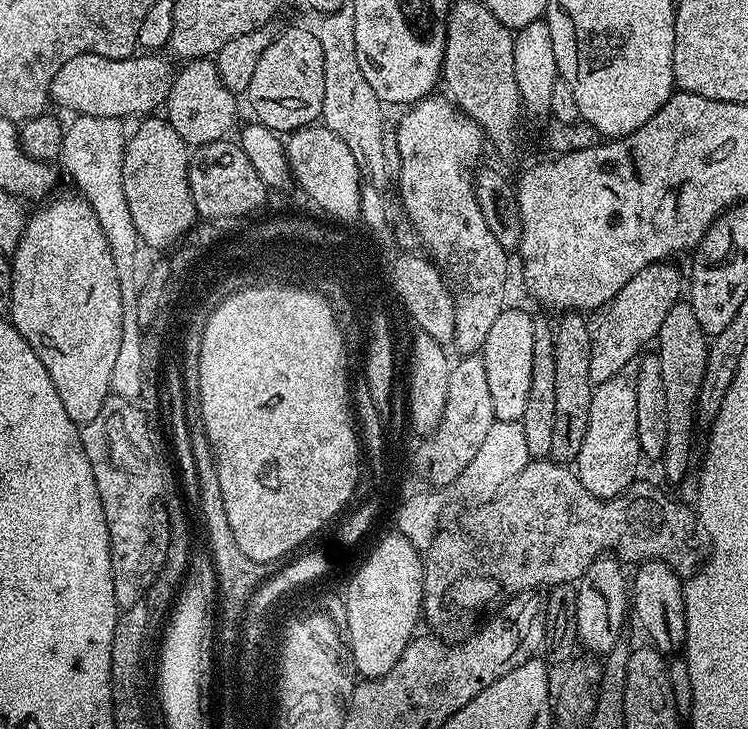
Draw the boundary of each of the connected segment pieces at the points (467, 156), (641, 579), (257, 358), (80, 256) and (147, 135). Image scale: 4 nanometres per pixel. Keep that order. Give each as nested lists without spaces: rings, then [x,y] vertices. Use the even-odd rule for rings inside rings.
[[[433,94],[417,100],[405,112],[408,113],[401,118],[400,125],[396,128],[396,156],[400,159],[400,198],[422,248],[424,244],[424,252],[452,284],[456,283],[454,347],[460,354],[476,354],[483,349],[486,334],[490,334],[490,326],[494,326],[494,318],[498,318],[498,314],[506,307],[504,291],[508,288],[509,253],[500,245],[498,238],[490,234],[490,226],[486,226],[486,218],[482,218],[482,206],[478,206],[473,173],[468,173],[468,164],[479,158],[480,143],[485,143],[484,129],[460,111],[444,94]]]
[[[645,560],[636,573],[630,576],[630,608],[634,620],[644,627],[654,648],[663,654],[676,654],[681,651],[686,638],[686,614],[684,613],[684,584],[681,576],[666,562]]]
[[[260,282],[255,286],[239,287],[236,292],[230,293],[215,310],[210,314],[206,322],[205,332],[202,334],[200,361],[198,362],[198,382],[200,383],[202,420],[205,423],[205,430],[208,431],[208,440],[212,444],[212,451],[216,458],[216,469],[218,470],[219,485],[222,486],[222,503],[226,506],[226,522],[230,522],[230,531],[234,534],[234,542],[242,549],[242,554],[246,558],[254,558],[254,562],[271,565],[272,560],[279,556],[295,553],[299,544],[304,544],[319,528],[324,528],[348,503],[352,500],[352,495],[356,492],[356,483],[360,480],[360,462],[362,463],[361,437],[354,431],[354,401],[353,393],[350,391],[350,376],[348,380],[348,351],[349,345],[345,343],[344,331],[336,321],[336,313],[324,297],[320,290],[311,292],[308,288],[295,288],[292,282]]]
[[[73,195],[49,199],[29,215],[22,242],[10,256],[10,319],[18,334],[26,338],[30,350],[38,354],[42,366],[46,366],[66,414],[77,426],[83,426],[98,415],[113,391],[112,375],[122,339],[122,293],[110,246],[95,212],[82,195]]]
[[[156,118],[141,119],[136,133],[127,137],[122,183],[130,215],[137,227],[137,237],[146,243],[164,244],[176,232],[190,229],[198,217],[188,181],[190,145],[178,138],[178,130],[174,130],[167,119],[152,119]]]

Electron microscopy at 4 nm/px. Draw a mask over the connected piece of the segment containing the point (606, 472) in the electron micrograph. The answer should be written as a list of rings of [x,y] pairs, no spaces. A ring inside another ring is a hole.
[[[636,364],[622,366],[614,378],[595,385],[588,411],[586,438],[582,450],[576,455],[574,471],[582,486],[597,500],[613,500],[620,496],[633,480],[637,479],[636,467],[642,464],[638,446],[638,418],[635,411]]]

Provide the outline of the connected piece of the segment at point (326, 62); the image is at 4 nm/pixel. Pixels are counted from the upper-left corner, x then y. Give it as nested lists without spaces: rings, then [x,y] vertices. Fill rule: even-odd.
[[[345,6],[319,17],[320,25],[314,28],[318,42],[322,42],[323,62],[323,106],[321,121],[323,127],[342,139],[350,149],[355,162],[358,163],[361,173],[367,181],[379,188],[385,187],[388,180],[388,164],[386,162],[386,148],[384,146],[384,110],[381,101],[371,89],[362,75],[362,68],[358,64],[358,50],[354,46],[354,14],[351,7]]]

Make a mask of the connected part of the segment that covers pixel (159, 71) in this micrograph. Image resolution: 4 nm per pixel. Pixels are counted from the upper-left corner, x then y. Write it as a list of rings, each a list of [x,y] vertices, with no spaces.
[[[78,54],[70,58],[54,74],[50,100],[76,116],[93,115],[94,118],[144,118],[155,108],[163,109],[168,102],[170,86],[174,75],[160,54],[133,54],[122,58],[106,58],[98,54]]]

